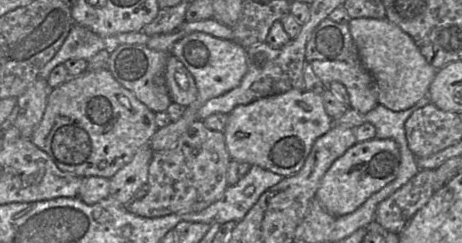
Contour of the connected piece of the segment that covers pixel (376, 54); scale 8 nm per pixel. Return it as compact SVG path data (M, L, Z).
M356 18L347 22L364 67L372 75L378 88L378 104L393 111L412 107L428 89L436 71L421 54L414 40L388 19Z

